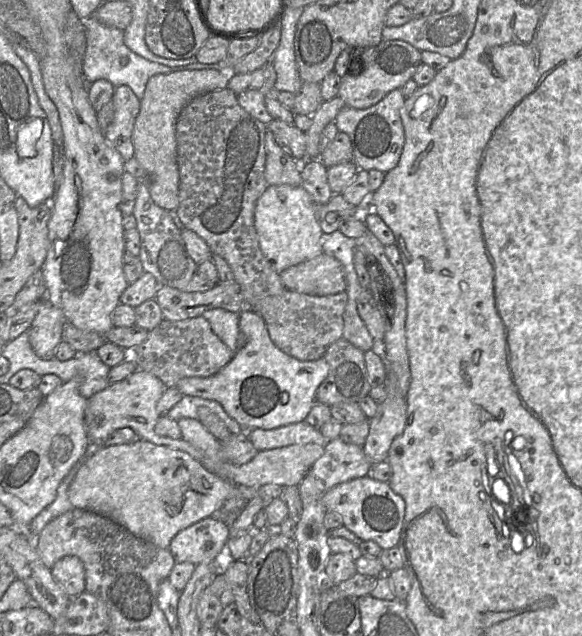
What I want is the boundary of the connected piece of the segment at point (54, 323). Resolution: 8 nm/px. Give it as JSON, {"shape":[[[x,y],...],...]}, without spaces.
{"shape":[[[44,299],[28,330],[30,344],[38,357],[53,357],[57,345],[62,341],[62,331],[66,323],[62,310]]]}

